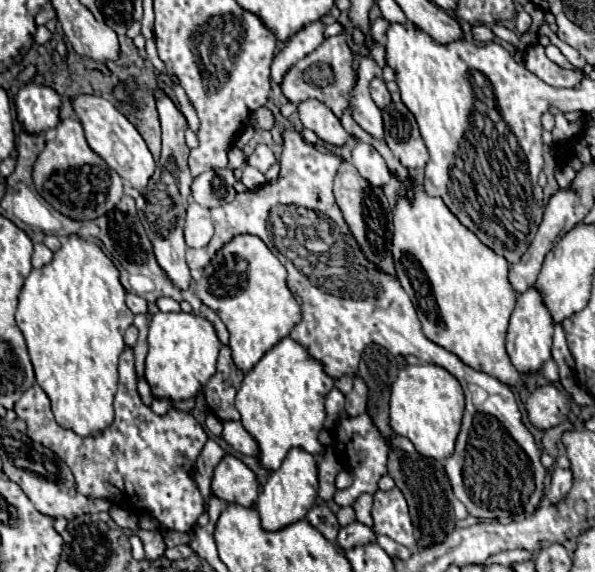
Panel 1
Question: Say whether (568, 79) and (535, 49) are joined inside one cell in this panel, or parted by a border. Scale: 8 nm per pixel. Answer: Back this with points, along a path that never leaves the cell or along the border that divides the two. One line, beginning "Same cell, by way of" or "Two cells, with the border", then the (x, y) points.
Same cell, by way of (556, 73)

